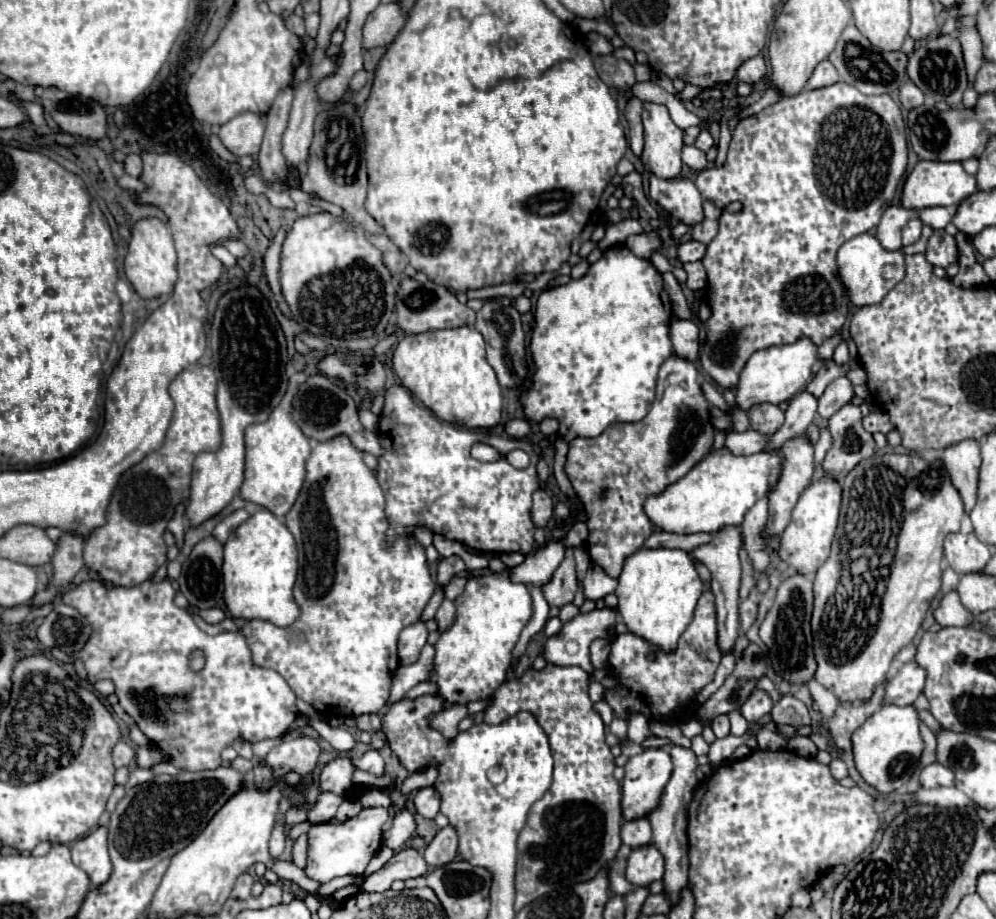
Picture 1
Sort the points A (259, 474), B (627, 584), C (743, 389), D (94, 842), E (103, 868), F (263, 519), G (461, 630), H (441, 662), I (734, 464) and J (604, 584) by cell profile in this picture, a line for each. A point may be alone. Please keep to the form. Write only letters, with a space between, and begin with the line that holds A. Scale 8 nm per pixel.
A
B
C
D E
F
G H
I
J

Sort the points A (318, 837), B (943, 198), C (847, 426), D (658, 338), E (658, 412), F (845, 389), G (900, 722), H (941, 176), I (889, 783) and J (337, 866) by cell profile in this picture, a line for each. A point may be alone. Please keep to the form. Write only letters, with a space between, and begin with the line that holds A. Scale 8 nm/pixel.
A J
B H
C
D
E
F
G I

